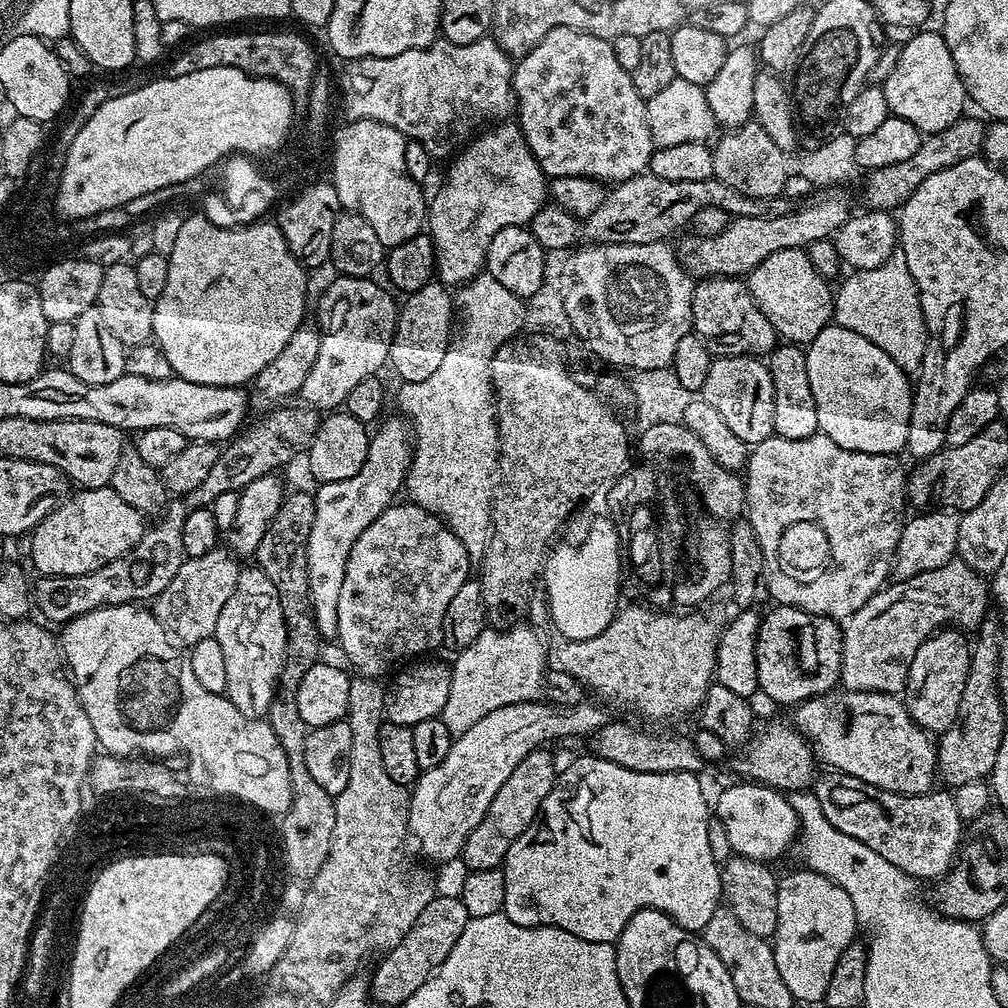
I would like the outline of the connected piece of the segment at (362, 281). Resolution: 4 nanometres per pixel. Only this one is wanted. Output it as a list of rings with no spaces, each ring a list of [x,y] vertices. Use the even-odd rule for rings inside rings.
[[[337,275],[335,279],[320,296],[318,331],[321,337],[318,358],[314,358],[314,367],[311,368],[310,374],[306,374],[306,382],[302,382],[302,390],[298,394],[307,407],[317,410],[339,409],[346,402],[350,390],[354,390],[354,386],[358,386],[362,378],[377,375],[381,371],[379,368],[388,364],[388,351],[396,329],[398,300],[395,300],[397,297],[383,283],[375,284],[375,279],[366,276]]]

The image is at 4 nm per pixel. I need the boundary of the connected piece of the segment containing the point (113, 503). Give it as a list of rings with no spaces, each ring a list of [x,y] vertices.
[[[111,486],[85,488],[77,496],[60,504],[52,513],[41,515],[39,524],[32,529],[32,564],[40,576],[69,576],[90,574],[114,558],[122,558],[146,531],[145,517],[130,502],[118,498]]]

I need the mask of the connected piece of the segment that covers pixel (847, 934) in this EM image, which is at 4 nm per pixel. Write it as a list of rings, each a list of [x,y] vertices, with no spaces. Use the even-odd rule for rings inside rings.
[[[799,871],[779,881],[778,926],[770,943],[778,974],[782,974],[793,1001],[819,1005],[826,986],[830,986],[830,974],[834,974],[838,958],[857,939],[856,911],[842,886],[817,872]]]

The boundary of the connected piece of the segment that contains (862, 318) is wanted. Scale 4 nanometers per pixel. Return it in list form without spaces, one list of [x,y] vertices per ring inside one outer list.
[[[897,250],[882,266],[862,268],[848,275],[852,276],[846,277],[834,292],[834,323],[862,334],[862,338],[870,338],[874,346],[886,350],[905,372],[919,373],[928,345],[928,327],[904,255]]]

